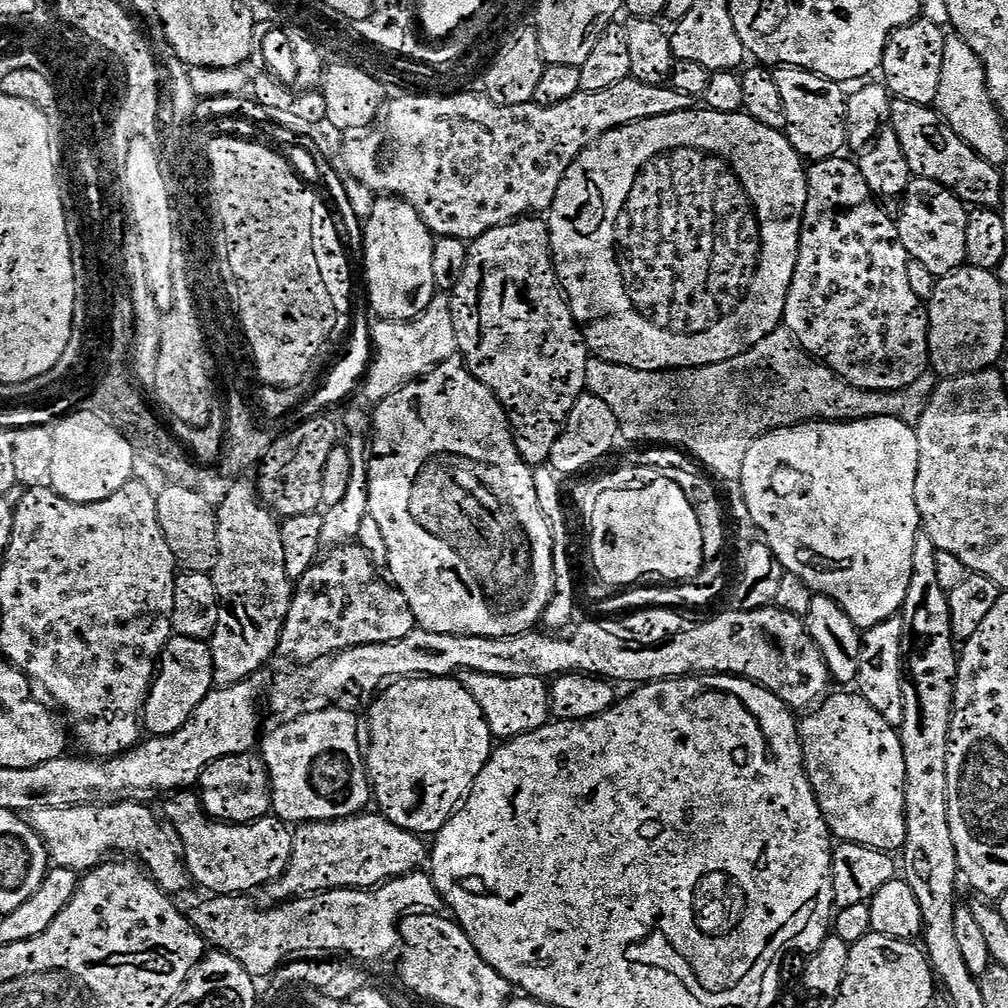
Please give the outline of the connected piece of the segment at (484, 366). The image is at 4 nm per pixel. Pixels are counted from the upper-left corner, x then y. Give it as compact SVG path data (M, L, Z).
M521 218L510 224L504 224L500 228L490 230L471 241L468 244L466 274L462 274L462 282L458 282L458 286L451 292L450 303L454 318L454 330L456 331L456 346L464 367L467 368L471 376L478 378L478 382L482 382L482 386L489 388L498 398L498 402L508 416L509 424L512 425L512 435L516 437L518 454L528 463L528 467L535 470L547 465L550 454L554 450L554 442L558 442L564 429L564 423L568 421L570 410L574 410L574 402L578 402L578 398L585 395L586 362L590 359L590 349L584 339L584 333L572 316L572 310L568 307L567 299L560 287L556 265L552 258L552 245L548 238L547 223L540 218Z

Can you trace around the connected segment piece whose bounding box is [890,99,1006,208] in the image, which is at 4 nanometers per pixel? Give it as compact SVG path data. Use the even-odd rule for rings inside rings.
M893 99L890 126L898 134L898 142L902 142L902 154L906 154L913 177L946 186L968 206L996 208L999 205L1000 196L1006 191L1005 185L1000 185L1001 169L986 162L986 158L979 156L953 128L948 127L935 107Z

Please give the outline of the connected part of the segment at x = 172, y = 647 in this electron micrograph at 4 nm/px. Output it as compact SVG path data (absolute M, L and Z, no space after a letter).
M173 635L160 654L152 686L144 700L142 724L152 736L173 736L214 688L212 649L205 641Z

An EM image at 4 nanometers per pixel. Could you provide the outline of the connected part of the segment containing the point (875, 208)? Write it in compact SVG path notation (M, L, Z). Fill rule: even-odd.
M844 159L818 160L807 169L808 197L804 207L804 217L800 223L798 258L794 266L794 278L790 282L790 290L786 294L782 324L790 330L790 334L802 351L807 352L813 360L819 360L821 364L825 364L835 376L839 376L852 388L861 388L867 392L897 392L913 384L929 367L928 314L925 305L914 294L914 290L910 290L910 278L906 278L906 266L910 257L900 241L896 220L888 217L880 209L883 208L881 201L872 195L870 186L866 186L866 178L862 178L859 163L855 159Z

